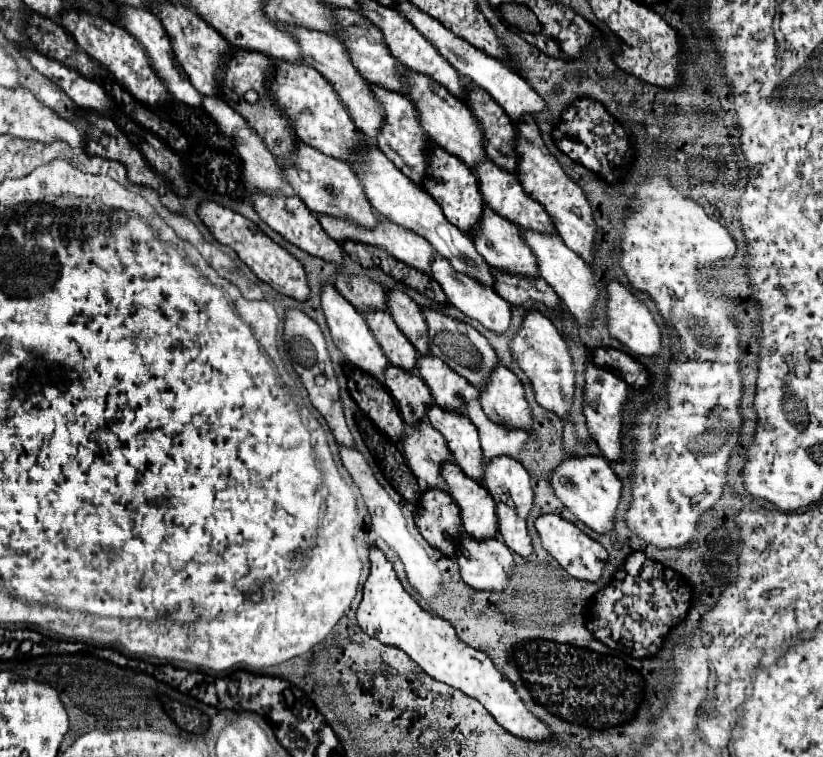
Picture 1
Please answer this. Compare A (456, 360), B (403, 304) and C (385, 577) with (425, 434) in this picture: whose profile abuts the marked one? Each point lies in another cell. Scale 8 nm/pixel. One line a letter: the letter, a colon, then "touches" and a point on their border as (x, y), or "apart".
A: apart
B: apart
C: apart

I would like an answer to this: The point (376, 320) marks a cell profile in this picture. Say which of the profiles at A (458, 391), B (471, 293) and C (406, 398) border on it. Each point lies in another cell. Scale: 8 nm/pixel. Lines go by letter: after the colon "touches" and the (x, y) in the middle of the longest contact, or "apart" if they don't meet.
A: touches (415, 364)
B: apart
C: touches (402, 368)

